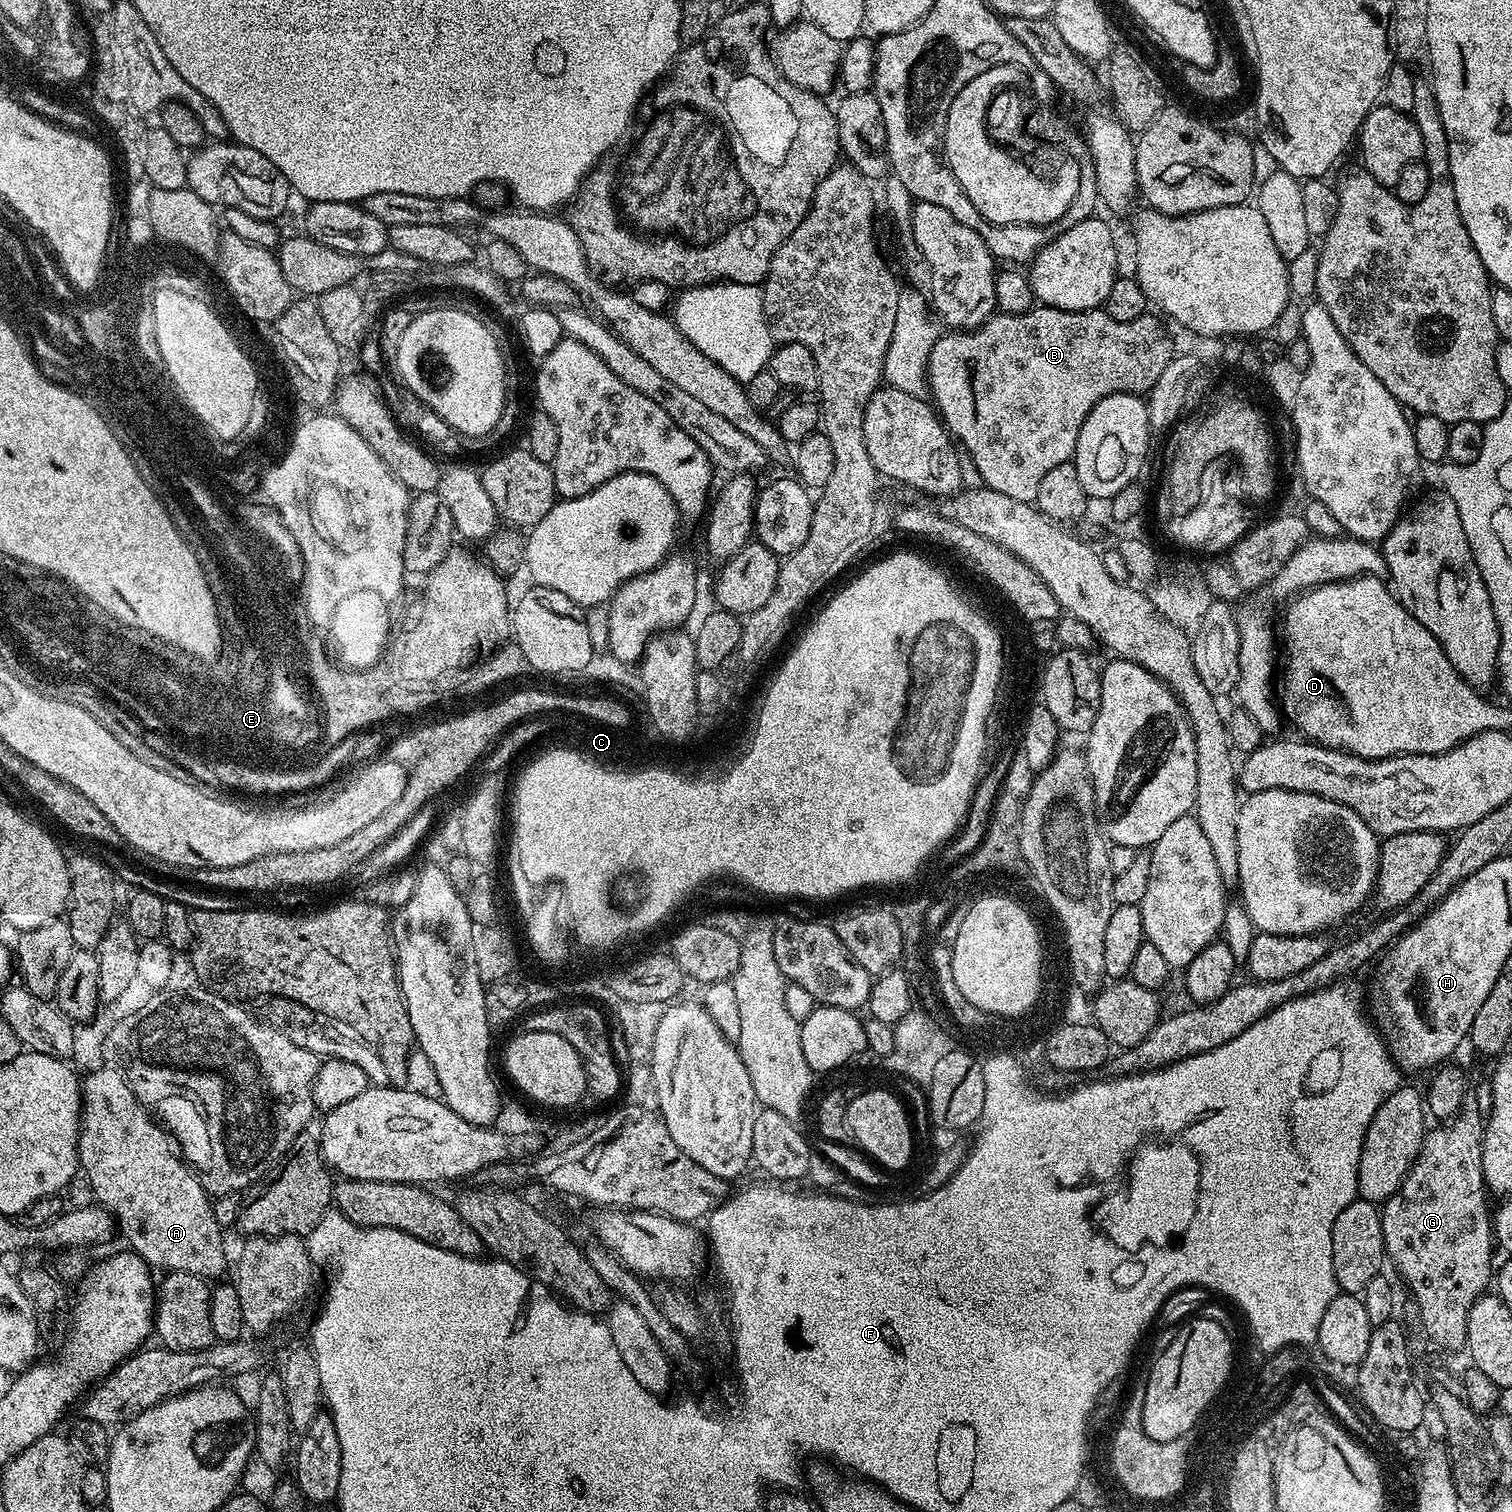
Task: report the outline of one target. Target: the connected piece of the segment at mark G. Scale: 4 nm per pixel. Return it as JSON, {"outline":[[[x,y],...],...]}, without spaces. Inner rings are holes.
{"outline":[[[1469,1090],[1464,1095],[1462,1106],[1458,1114],[1454,1114],[1451,1120],[1445,1120],[1435,1125],[1436,1129],[1425,1131],[1424,1141],[1416,1155],[1416,1161],[1410,1166],[1406,1178],[1402,1182],[1399,1192],[1390,1199],[1385,1200],[1380,1208],[1380,1221],[1382,1222],[1382,1238],[1384,1239],[1384,1251],[1390,1264],[1400,1271],[1402,1279],[1408,1283],[1412,1296],[1416,1299],[1416,1308],[1420,1311],[1419,1323],[1433,1345],[1444,1348],[1456,1348],[1465,1343],[1468,1338],[1468,1319],[1474,1302],[1478,1302],[1480,1296],[1489,1291],[1494,1280],[1494,1263],[1492,1264],[1492,1248],[1494,1252],[1494,1237],[1492,1235],[1492,1212],[1490,1204],[1488,1208],[1488,1196],[1484,1182],[1484,1167],[1482,1166],[1482,1150],[1484,1149],[1484,1126],[1486,1123],[1485,1113],[1480,1113],[1480,1100],[1475,1096],[1475,1091]]]}

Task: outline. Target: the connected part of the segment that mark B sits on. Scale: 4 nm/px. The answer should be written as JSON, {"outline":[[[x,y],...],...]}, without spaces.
{"outline":[[[1033,306],[1026,314],[994,314],[981,328],[974,328],[970,332],[952,330],[941,335],[936,341],[933,349],[930,350],[928,364],[928,386],[930,389],[930,400],[934,405],[939,417],[944,422],[945,428],[962,447],[969,452],[973,459],[974,466],[983,480],[983,487],[998,490],[998,494],[1006,494],[1009,498],[1018,498],[1018,502],[1033,503],[1038,494],[1038,482],[1046,478],[1048,470],[1054,470],[1054,466],[1069,463],[1075,457],[1078,434],[1082,430],[1082,422],[1094,410],[1094,406],[1102,398],[1130,392],[1133,394],[1147,394],[1158,378],[1162,370],[1169,366],[1174,357],[1172,340],[1168,332],[1152,317],[1152,314],[1145,314],[1134,318],[1134,322],[1114,322],[1110,314],[1105,312],[1103,307],[1082,310],[1081,312],[1067,312],[1047,306]]]}

